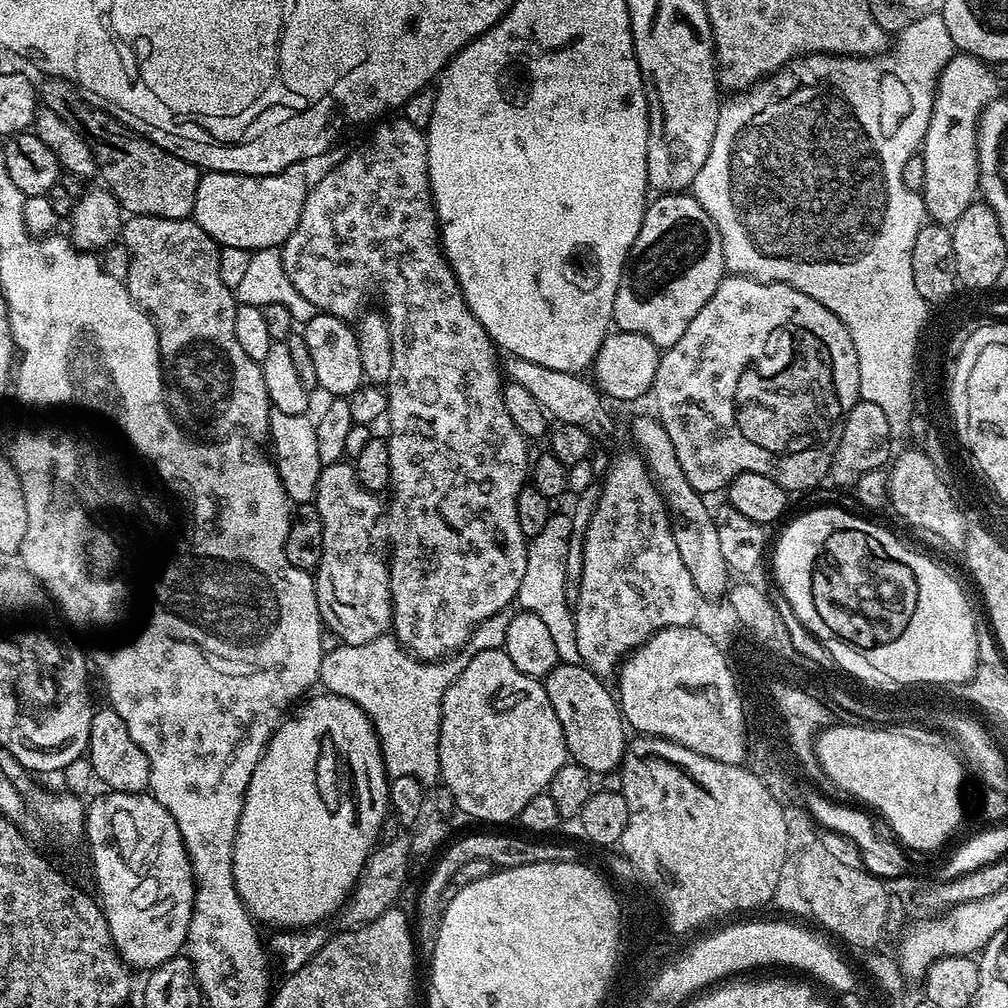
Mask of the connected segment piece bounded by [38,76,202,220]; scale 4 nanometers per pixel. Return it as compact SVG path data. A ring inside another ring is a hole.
M48 76L38 84L38 100L43 107L54 110L62 122L70 126L86 142L94 154L94 162L103 187L115 196L121 209L134 216L157 216L186 220L195 210L195 195L202 175L196 165L162 150L135 132L128 124L118 122L106 110L95 112L91 103L84 104L85 97L60 76Z

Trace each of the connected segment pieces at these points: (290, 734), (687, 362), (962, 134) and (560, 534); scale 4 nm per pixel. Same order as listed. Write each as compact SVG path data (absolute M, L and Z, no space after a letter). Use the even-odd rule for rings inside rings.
M319 695L314 697L309 704L301 703L272 733L270 742L250 778L250 786L244 795L242 814L234 838L232 873L240 900L248 909L248 915L252 917L253 921L259 922L261 925L263 925L262 923L273 924L271 927L276 930L320 926L325 923L324 919L327 916L335 917L339 913L344 906L344 901L351 897L352 890L360 878L360 871L364 869L364 863L377 847L382 836L381 829L390 812L388 803L390 777L384 768L384 756L380 752L380 739L376 736L376 728L372 724L372 719L353 700L348 700L345 696Z
M725 275L723 282L714 290L714 295L702 310L686 326L686 334L674 342L674 346L663 349L658 362L658 370L654 374L651 395L656 396L656 412L660 425L670 434L670 442L674 442L674 454L678 454L678 462L682 465L682 474L686 474L690 486L702 494L727 489L733 478L743 472L766 474L778 486L782 486L789 494L804 492L807 488L816 488L829 475L832 467L832 455L836 452L836 442L840 439L840 426L844 423L846 406L860 399L860 371L858 370L858 354L854 350L854 342L850 338L850 330L822 302L802 294L797 288L788 284L770 284L766 280L754 280L750 276Z
M956 54L944 67L940 81L936 84L932 117L922 145L922 155L926 162L926 182L922 195L924 210L939 225L954 224L962 210L966 210L977 199L980 167L976 149L976 126L984 113L984 107L1002 92L991 70L993 71L985 61L976 56Z
M553 514L550 522L546 522L546 530L542 530L542 534L531 537L528 540L528 553L526 554L526 574L522 574L522 586L518 586L518 594L516 600L519 607L530 614L538 614L538 618L550 630L550 635L554 641L554 650L558 650L558 658L562 664L579 664L580 655L578 654L578 638L576 637L576 617L574 615L573 605L570 603L570 592L568 596L568 543L572 540L572 520L568 516L560 516L560 514Z

